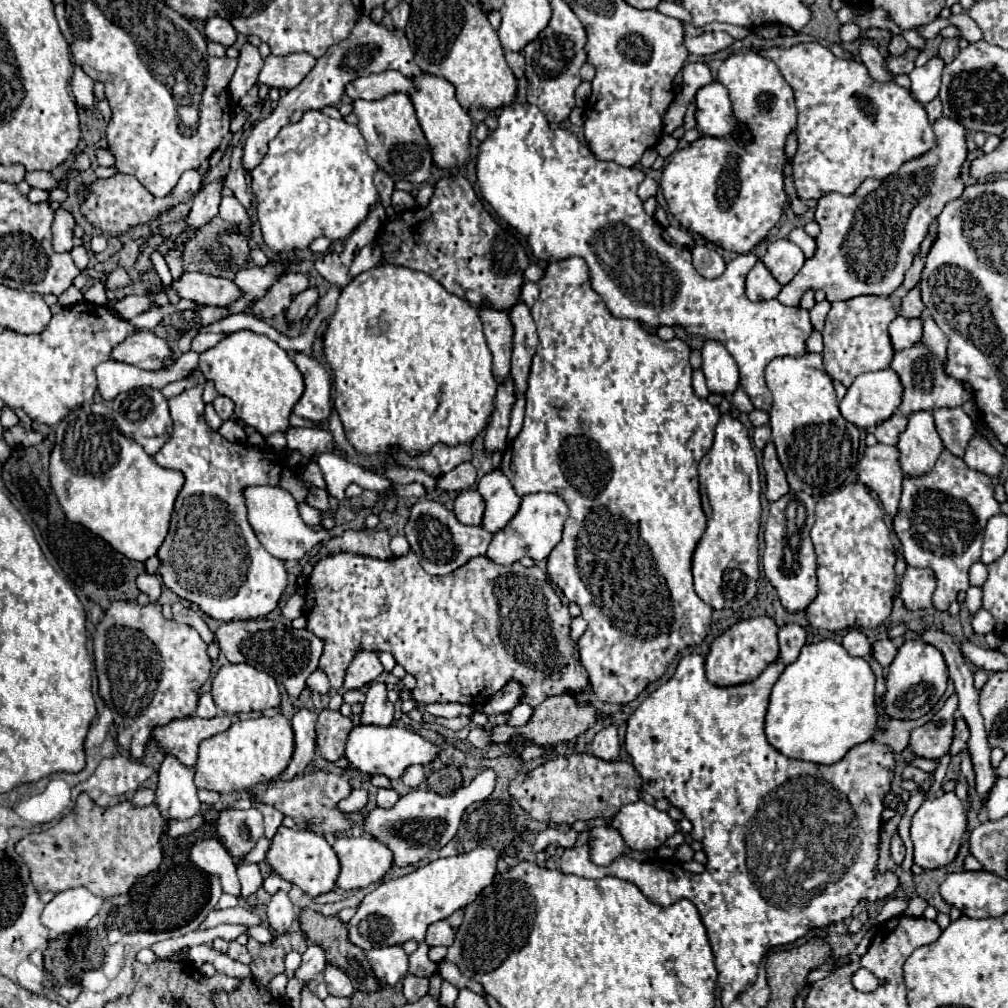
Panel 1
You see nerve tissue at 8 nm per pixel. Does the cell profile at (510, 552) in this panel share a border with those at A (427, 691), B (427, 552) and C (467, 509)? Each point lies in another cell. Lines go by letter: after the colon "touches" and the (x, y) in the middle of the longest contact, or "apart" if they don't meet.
A: touches (500, 563)
B: touches (489, 544)
C: apart

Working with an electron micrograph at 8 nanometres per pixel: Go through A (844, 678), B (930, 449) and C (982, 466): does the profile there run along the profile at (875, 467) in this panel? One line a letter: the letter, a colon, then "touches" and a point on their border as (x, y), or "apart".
A: apart
B: touches (898, 460)
C: apart

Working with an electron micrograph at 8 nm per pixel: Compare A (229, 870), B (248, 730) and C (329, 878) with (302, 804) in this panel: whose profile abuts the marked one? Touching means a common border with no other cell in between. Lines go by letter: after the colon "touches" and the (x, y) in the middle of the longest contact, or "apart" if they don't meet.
A: apart
B: touches (264, 784)
C: touches (315, 833)

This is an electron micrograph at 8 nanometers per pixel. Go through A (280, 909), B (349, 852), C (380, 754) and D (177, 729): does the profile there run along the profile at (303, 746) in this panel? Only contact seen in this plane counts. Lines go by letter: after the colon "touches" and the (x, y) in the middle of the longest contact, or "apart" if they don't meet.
A: apart
B: apart
C: apart
D: apart

